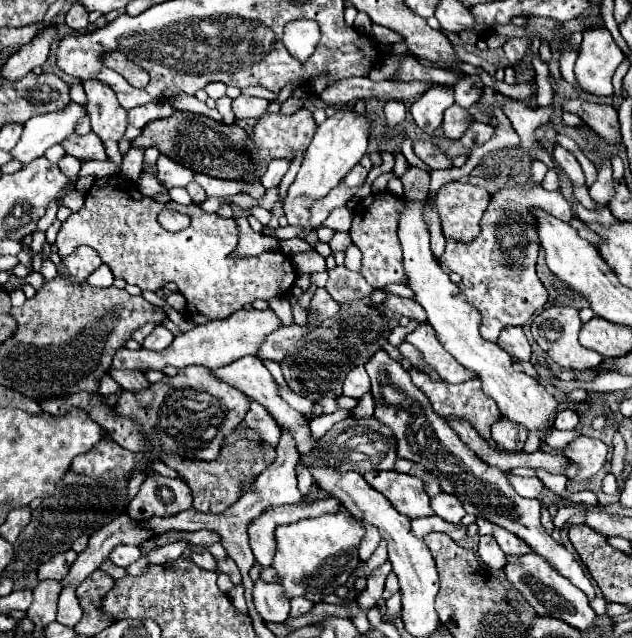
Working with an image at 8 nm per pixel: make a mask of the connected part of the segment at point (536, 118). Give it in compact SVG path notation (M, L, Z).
M509 100L505 103L503 112L505 116L511 120L511 126L515 128L515 132L521 138L521 148L523 150L531 150L531 156L545 162L549 168L555 168L551 162L551 156L547 152L543 152L541 148L537 148L537 138L535 138L535 130L541 124L549 122L549 116L553 112L553 106L545 106L545 108L537 108L531 110L527 108L523 102L519 100Z

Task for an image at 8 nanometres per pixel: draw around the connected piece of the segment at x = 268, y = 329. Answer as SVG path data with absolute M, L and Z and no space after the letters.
M237 310L229 318L223 320L213 320L207 324L201 324L193 328L191 332L183 332L177 336L165 350L153 352L153 350L127 350L121 348L113 356L113 368L129 368L129 370L161 370L165 366L175 366L175 368L185 368L191 364L207 366L207 368L219 368L229 362L235 362L237 358L243 358L247 354L257 354L259 346L263 344L265 336L281 328L281 318L273 310Z

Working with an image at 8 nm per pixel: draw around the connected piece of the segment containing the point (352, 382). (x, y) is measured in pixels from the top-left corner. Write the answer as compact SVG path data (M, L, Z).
M357 366L349 370L349 374L343 380L343 396L351 398L361 398L365 392L369 392L369 376L363 366Z

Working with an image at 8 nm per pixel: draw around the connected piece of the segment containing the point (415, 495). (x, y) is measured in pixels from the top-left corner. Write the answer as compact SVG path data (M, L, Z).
M369 472L363 478L377 492L381 492L401 514L409 518L435 514L425 492L425 484L419 478L401 472Z

